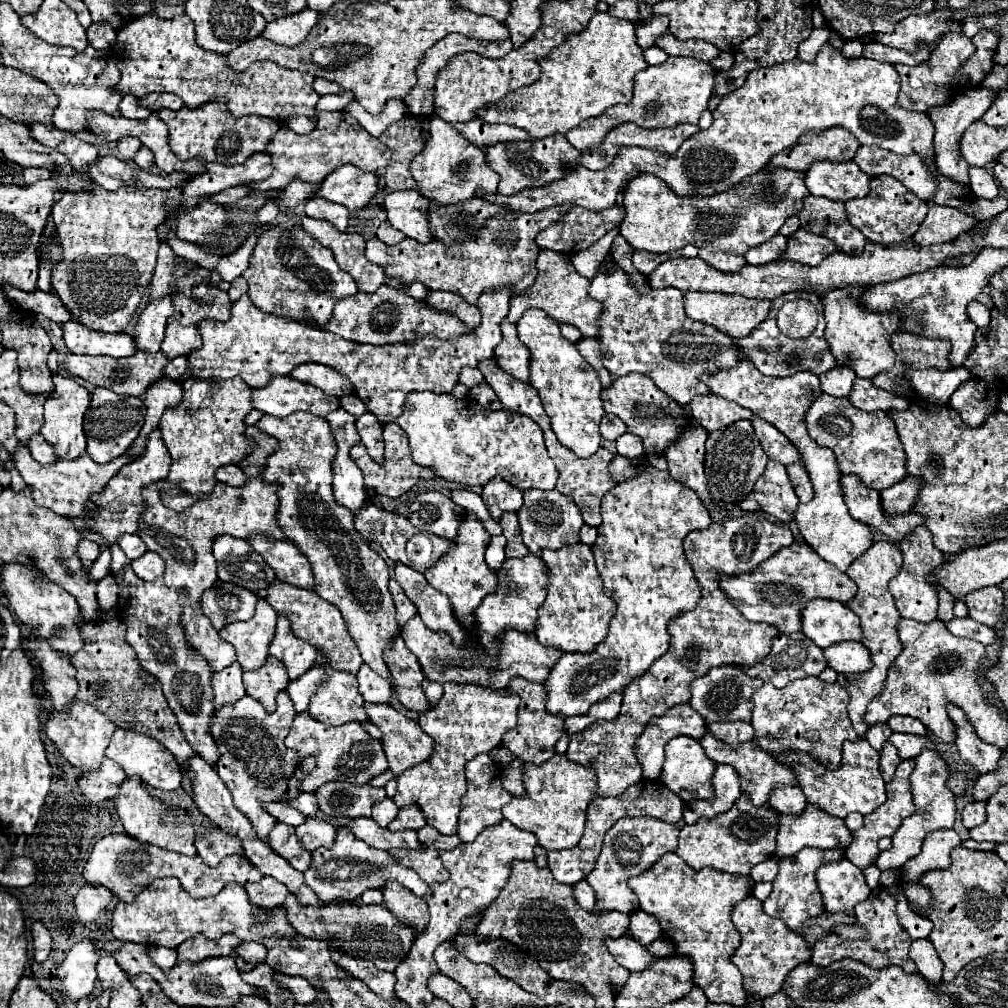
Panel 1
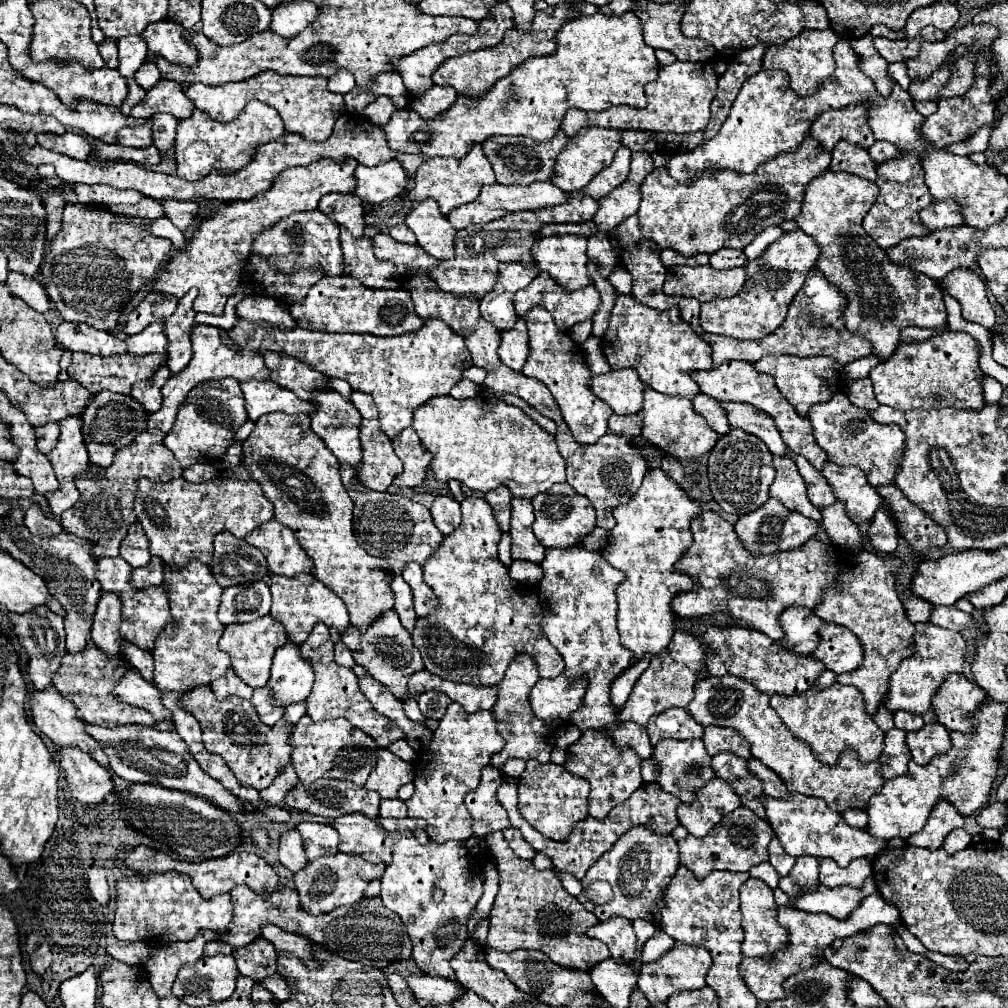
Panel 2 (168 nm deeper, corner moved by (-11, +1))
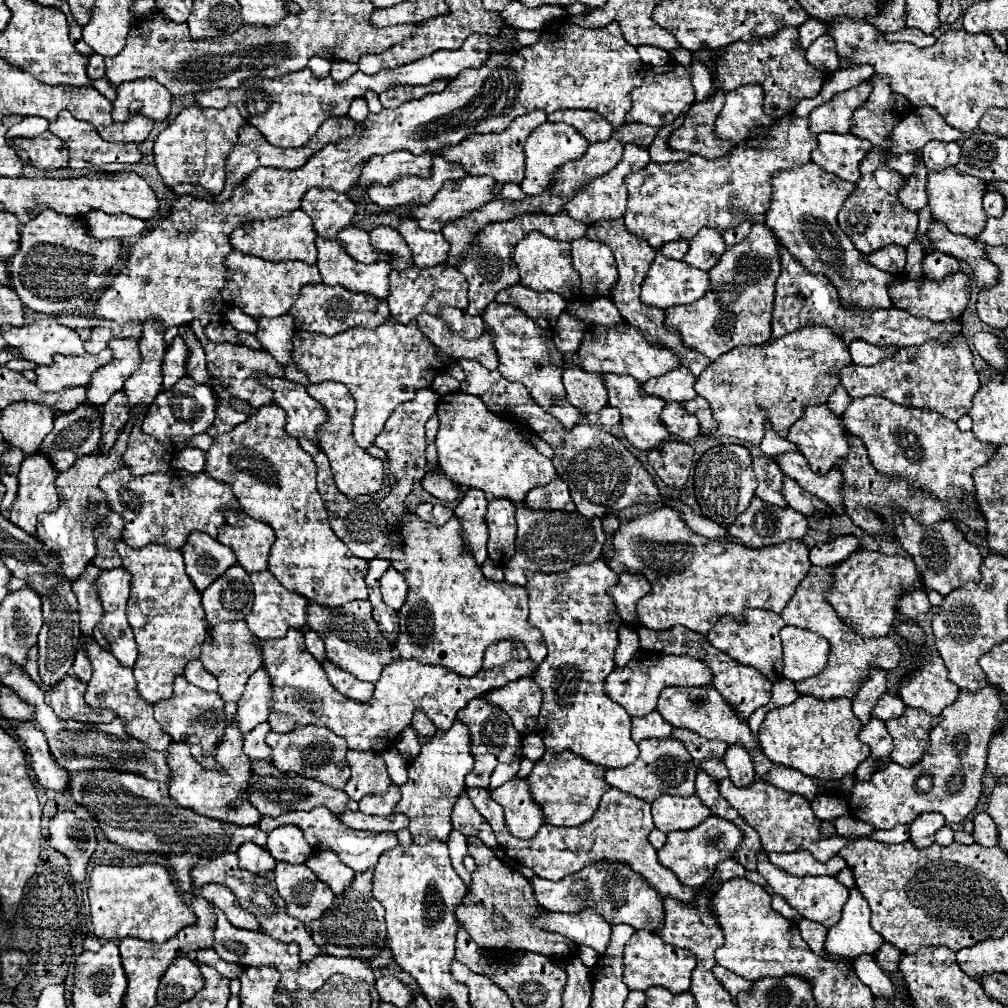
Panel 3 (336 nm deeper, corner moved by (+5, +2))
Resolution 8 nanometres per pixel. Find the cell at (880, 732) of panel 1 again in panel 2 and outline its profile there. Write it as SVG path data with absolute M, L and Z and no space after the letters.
M884 704L880 706L880 712L876 714L876 726L882 730L882 732L888 732L894 728L894 720L892 720L892 712L888 712L888 708L884 708Z

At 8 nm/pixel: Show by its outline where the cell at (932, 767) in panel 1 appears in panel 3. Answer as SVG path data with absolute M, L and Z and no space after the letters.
M924 813L924 815L918 815L918 819L910 825L910 841L918 847L918 849L924 849L924 847L930 847L934 843L934 837L936 837L936 831L940 827L944 827L946 821L940 813Z

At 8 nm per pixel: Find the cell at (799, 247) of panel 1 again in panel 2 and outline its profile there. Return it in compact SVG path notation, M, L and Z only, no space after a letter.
M802 230L786 232L780 240L768 246L768 252L764 252L760 260L750 260L744 266L748 272L748 284L744 284L740 294L732 298L716 298L702 304L700 308L702 330L738 340L760 340L768 336L782 324L794 294L802 288L808 272L816 266L818 258L820 248L812 236L804 234Z

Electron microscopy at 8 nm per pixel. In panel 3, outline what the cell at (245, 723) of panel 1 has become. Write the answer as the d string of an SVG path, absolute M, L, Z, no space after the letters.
M176 677L174 693L168 701L154 703L154 719L160 727L174 739L184 743L196 743L196 761L204 767L216 767L216 759L212 759L212 747L220 741L220 733L224 733L224 701L214 695L190 685L184 677Z

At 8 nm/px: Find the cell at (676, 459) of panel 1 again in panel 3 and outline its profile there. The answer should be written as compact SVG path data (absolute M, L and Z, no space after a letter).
M604 375L604 387L608 391L608 403L622 413L622 431L632 447L650 451L670 439L668 429L660 425L660 409L664 407L664 403L660 403L660 399L640 395L640 383L636 379L628 375Z

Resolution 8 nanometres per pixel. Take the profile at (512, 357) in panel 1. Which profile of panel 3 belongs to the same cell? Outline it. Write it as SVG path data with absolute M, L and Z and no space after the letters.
M420 313L416 317L416 325L422 335L436 347L436 353L442 357L444 363L476 359L486 369L498 367L498 355L492 347L492 335L488 335L488 331L478 339L464 339L452 333L442 319L428 313Z

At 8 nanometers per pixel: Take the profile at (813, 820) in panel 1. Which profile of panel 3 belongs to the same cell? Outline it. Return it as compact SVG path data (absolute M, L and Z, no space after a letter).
M730 779L720 781L720 795L740 813L740 817L758 831L762 849L764 851L776 851L776 853L790 853L798 849L806 849L814 855L818 861L828 861L832 855L840 851L840 847L846 845L848 839L842 837L830 837L824 839L820 837L820 821L816 819L810 801L802 795L788 793L784 789L778 789L770 783L762 783L760 779L754 781L748 787L736 787Z

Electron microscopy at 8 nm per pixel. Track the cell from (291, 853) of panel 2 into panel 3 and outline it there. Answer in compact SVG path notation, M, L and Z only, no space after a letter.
M244 843L238 849L238 857L240 857L240 869L246 869L254 875L262 875L272 871L272 867L276 867L276 859L272 859L272 855L268 855L268 849L262 849L254 843Z

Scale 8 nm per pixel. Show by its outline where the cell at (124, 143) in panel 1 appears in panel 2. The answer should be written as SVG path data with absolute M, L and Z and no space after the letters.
M148 124L138 128L122 128L118 132L118 144L132 146L132 148L148 148L152 144L152 134Z

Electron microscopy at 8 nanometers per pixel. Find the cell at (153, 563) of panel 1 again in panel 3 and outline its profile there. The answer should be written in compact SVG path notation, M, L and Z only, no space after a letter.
M124 569L102 571L100 577L96 579L96 587L98 587L98 595L102 599L104 615L102 615L100 623L96 625L92 637L98 641L98 645L102 645L106 651L110 651L124 667L134 667L138 651L136 651L136 641L134 641L132 629L128 627L128 619L126 619L126 603L128 603L128 593L130 593L128 573Z

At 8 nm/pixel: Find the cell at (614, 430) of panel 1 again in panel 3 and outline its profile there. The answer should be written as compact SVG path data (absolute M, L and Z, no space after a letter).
M606 405L606 407L602 407L600 411L586 415L586 419L588 419L588 423L592 423L592 425L614 427L614 425L620 425L620 411L614 409L614 407L610 407L610 405Z

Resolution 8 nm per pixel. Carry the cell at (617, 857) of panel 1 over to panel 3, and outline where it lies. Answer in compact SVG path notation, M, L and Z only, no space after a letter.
M594 863L556 883L540 877L534 877L530 883L536 893L536 901L548 911L576 913L578 909L590 907L596 913L600 911L600 915L610 925L628 923L634 929L646 929L650 933L656 933L664 927L664 905L660 895L656 891L650 891L640 875L636 875L624 863Z

